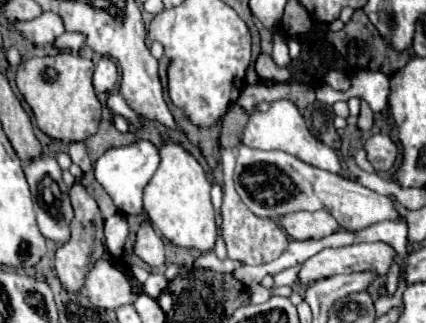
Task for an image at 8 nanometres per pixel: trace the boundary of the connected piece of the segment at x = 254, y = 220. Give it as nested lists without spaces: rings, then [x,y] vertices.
[[[220,148],[220,156],[222,156],[222,168],[224,168],[224,204],[222,204],[222,234],[226,240],[226,248],[228,248],[228,256],[234,260],[240,260],[244,264],[264,264],[270,262],[274,258],[278,258],[286,246],[288,246],[288,236],[284,234],[284,230],[280,230],[280,226],[270,220],[270,218],[260,218],[254,216],[244,202],[240,200],[240,196],[234,190],[232,184],[232,172],[234,172],[234,164],[236,164],[236,152],[230,148]]]

